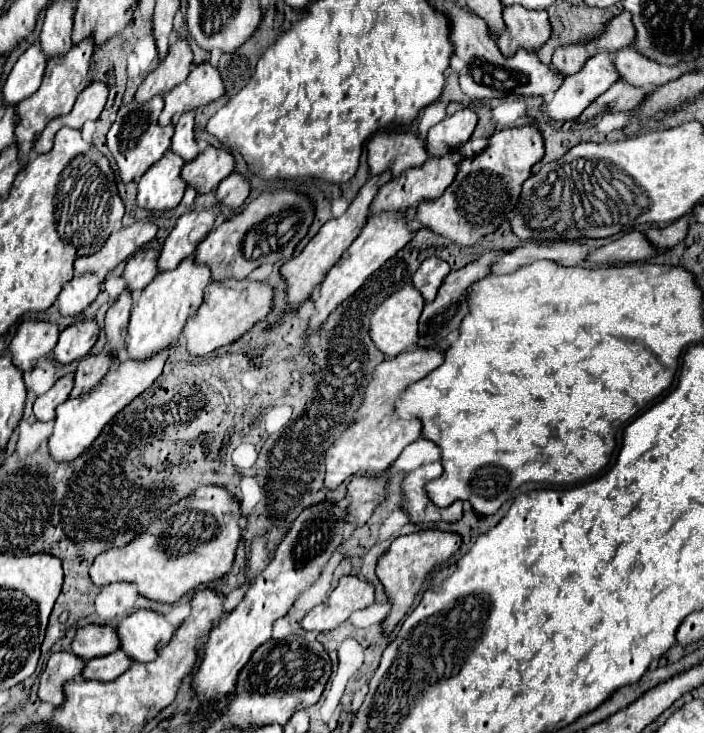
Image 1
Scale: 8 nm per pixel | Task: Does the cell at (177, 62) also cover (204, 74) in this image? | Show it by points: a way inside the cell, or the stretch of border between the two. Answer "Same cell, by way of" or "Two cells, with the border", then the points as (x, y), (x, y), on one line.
Two cells, with the border (163, 97), (170, 90), (182, 84), (191, 72), (191, 67), (193, 67)

